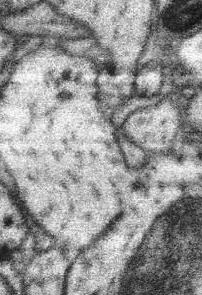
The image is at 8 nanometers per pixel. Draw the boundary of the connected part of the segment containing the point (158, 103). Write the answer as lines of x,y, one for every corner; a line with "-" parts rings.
157,97
153,105
141,110
133,111
121,123
124,137
136,147
139,147
146,155
155,153
169,153
172,141
178,129
182,128
182,111
175,105
174,97

